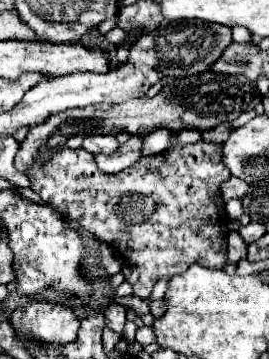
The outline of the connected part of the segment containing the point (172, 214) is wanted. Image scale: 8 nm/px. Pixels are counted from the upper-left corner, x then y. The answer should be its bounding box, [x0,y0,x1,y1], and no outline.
[28,141,230,299]

